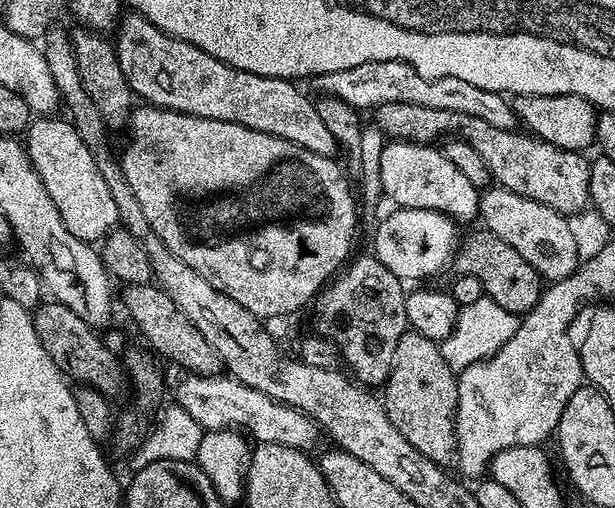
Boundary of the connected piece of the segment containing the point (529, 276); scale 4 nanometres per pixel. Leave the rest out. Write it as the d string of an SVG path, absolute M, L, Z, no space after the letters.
M479 230L468 241L466 239L459 245L454 256L456 272L478 278L484 287L484 294L490 297L504 310L510 310L517 314L529 312L536 305L542 291L542 277L536 273L534 266L510 246L502 238L487 230Z

